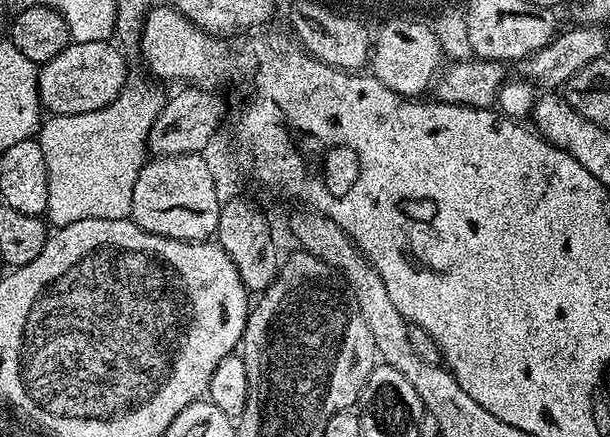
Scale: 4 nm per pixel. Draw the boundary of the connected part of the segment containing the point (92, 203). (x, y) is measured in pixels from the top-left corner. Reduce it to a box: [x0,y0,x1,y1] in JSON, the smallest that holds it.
[39,74,163,228]

